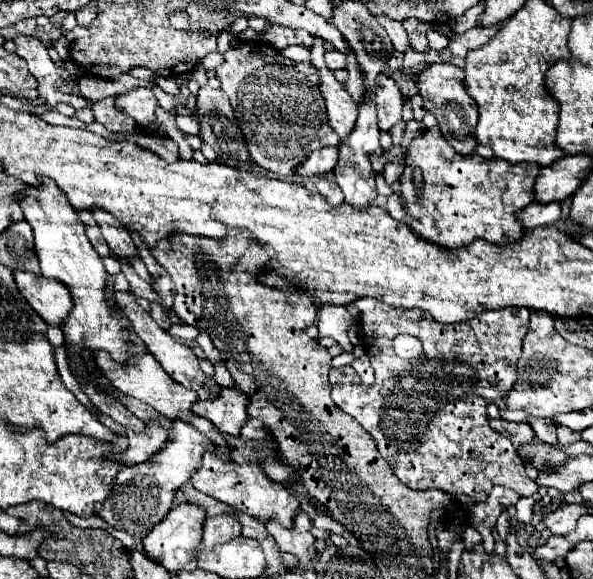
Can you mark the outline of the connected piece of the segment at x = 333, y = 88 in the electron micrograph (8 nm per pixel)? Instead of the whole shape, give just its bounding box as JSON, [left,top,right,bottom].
[310,38,358,138]

